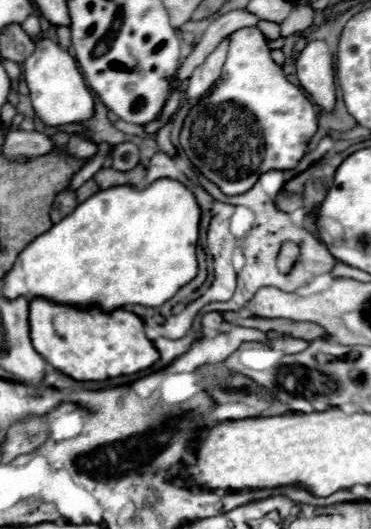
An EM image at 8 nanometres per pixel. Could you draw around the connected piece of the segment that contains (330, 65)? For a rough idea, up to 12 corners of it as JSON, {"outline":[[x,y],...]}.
{"outline":[[324,41],[296,61],[302,89],[322,111],[336,103],[334,61]]}

